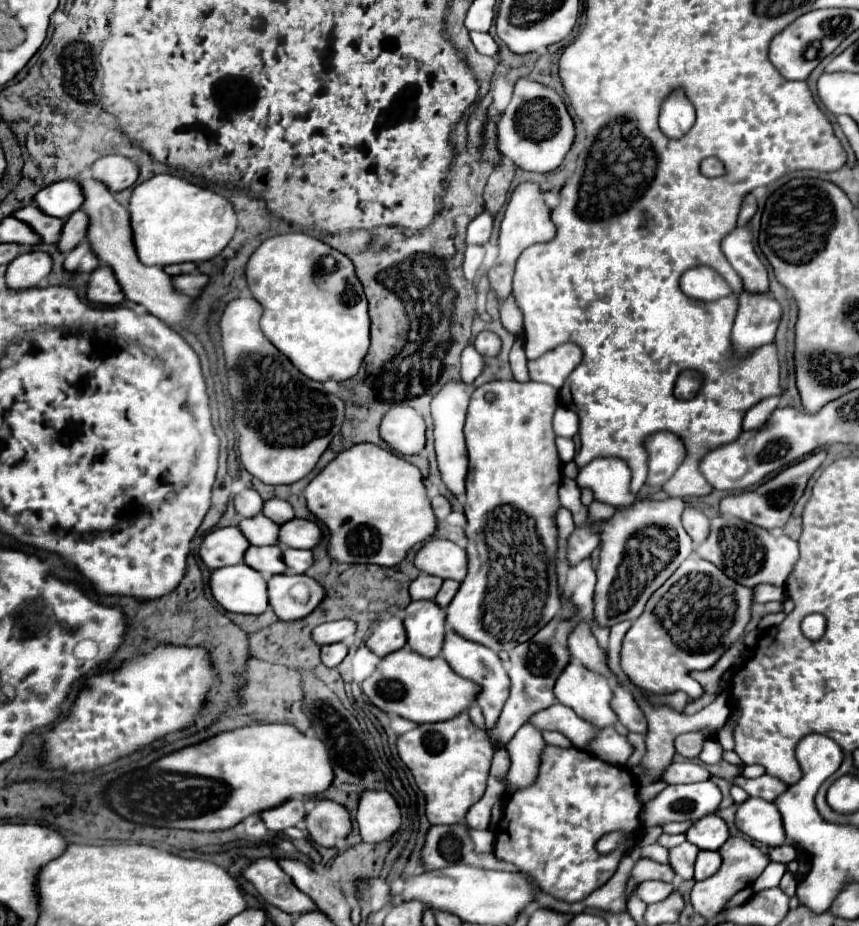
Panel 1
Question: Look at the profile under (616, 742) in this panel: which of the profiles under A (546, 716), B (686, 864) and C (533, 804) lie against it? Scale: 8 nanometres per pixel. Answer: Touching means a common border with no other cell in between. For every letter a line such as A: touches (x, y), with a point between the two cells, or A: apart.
A: touches (594, 739)
B: apart
C: touches (603, 760)

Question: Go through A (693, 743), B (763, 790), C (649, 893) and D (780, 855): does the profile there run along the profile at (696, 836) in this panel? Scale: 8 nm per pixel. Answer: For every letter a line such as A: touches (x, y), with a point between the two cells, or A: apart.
A: apart
B: apart
C: apart
D: apart

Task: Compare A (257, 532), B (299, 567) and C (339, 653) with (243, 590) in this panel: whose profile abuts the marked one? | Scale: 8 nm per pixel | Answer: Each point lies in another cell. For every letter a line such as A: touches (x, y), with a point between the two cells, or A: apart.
A: apart
B: apart
C: apart

